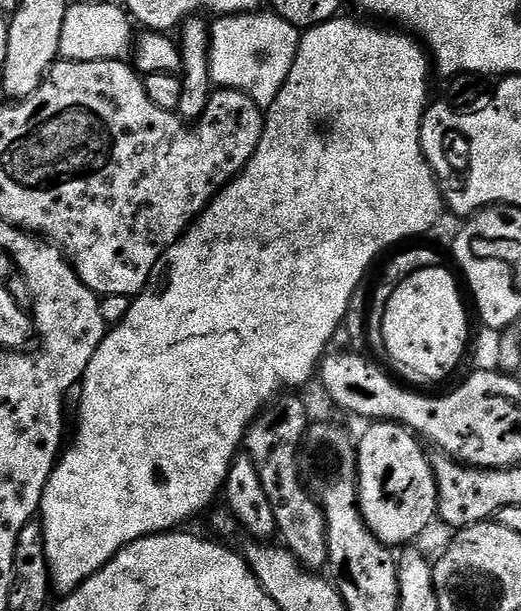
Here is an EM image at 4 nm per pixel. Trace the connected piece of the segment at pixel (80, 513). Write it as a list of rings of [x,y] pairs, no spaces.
[[[333,17],[302,31],[293,68],[289,68],[289,76],[281,92],[277,92],[277,100],[266,107],[257,152],[253,152],[249,164],[239,176],[224,186],[204,208],[182,238],[163,253],[163,259],[156,266],[147,287],[135,295],[126,316],[108,329],[107,335],[101,340],[101,348],[97,348],[93,360],[89,360],[89,368],[84,372],[81,383],[83,395],[79,398],[79,432],[75,436],[75,443],[72,446],[70,443],[62,451],[55,471],[49,476],[41,507],[45,556],[51,569],[51,584],[58,593],[60,590],[60,595],[72,594],[81,583],[105,568],[105,564],[109,564],[109,560],[113,560],[113,556],[117,556],[117,552],[129,544],[150,534],[166,534],[176,528],[186,527],[183,525],[190,518],[203,513],[206,515],[216,505],[215,497],[218,499],[222,495],[229,468],[235,463],[244,445],[247,430],[255,423],[255,419],[272,399],[290,391],[287,390],[290,386],[303,386],[310,378],[316,377],[328,353],[327,345],[334,340],[375,257],[382,250],[390,251],[408,240],[418,239],[415,238],[418,234],[433,229],[439,217],[445,214],[443,191],[439,189],[439,180],[421,148],[421,124],[429,105],[427,93],[431,90],[433,75],[433,63],[424,43],[410,33],[395,28],[382,30],[379,27],[382,25],[343,17]]]

